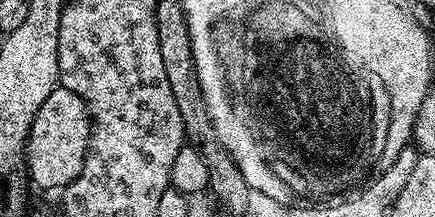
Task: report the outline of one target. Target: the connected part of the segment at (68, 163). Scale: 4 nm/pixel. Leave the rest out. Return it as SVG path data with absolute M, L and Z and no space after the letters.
M56 86L49 96L45 96L45 104L37 108L37 116L33 116L31 131L27 137L25 151L25 174L30 185L39 190L62 191L64 186L77 180L81 168L85 164L85 156L91 139L91 114L87 110L87 102L77 96L77 92L69 92L69 88Z

